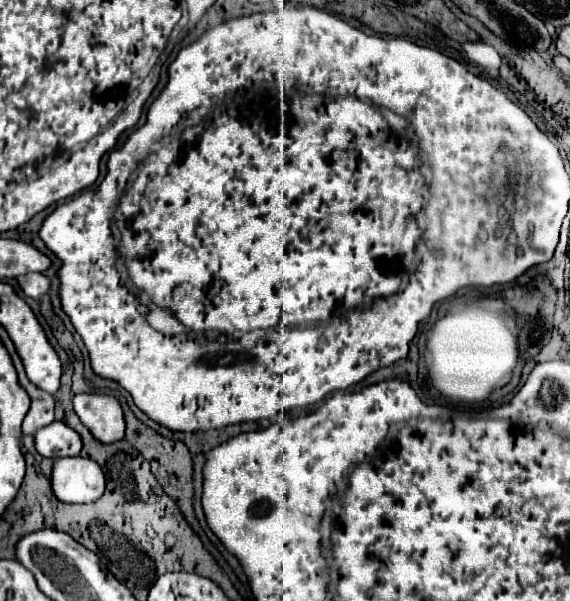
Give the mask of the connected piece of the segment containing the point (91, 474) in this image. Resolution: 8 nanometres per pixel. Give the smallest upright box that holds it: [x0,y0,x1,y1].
[51,456,105,504]

